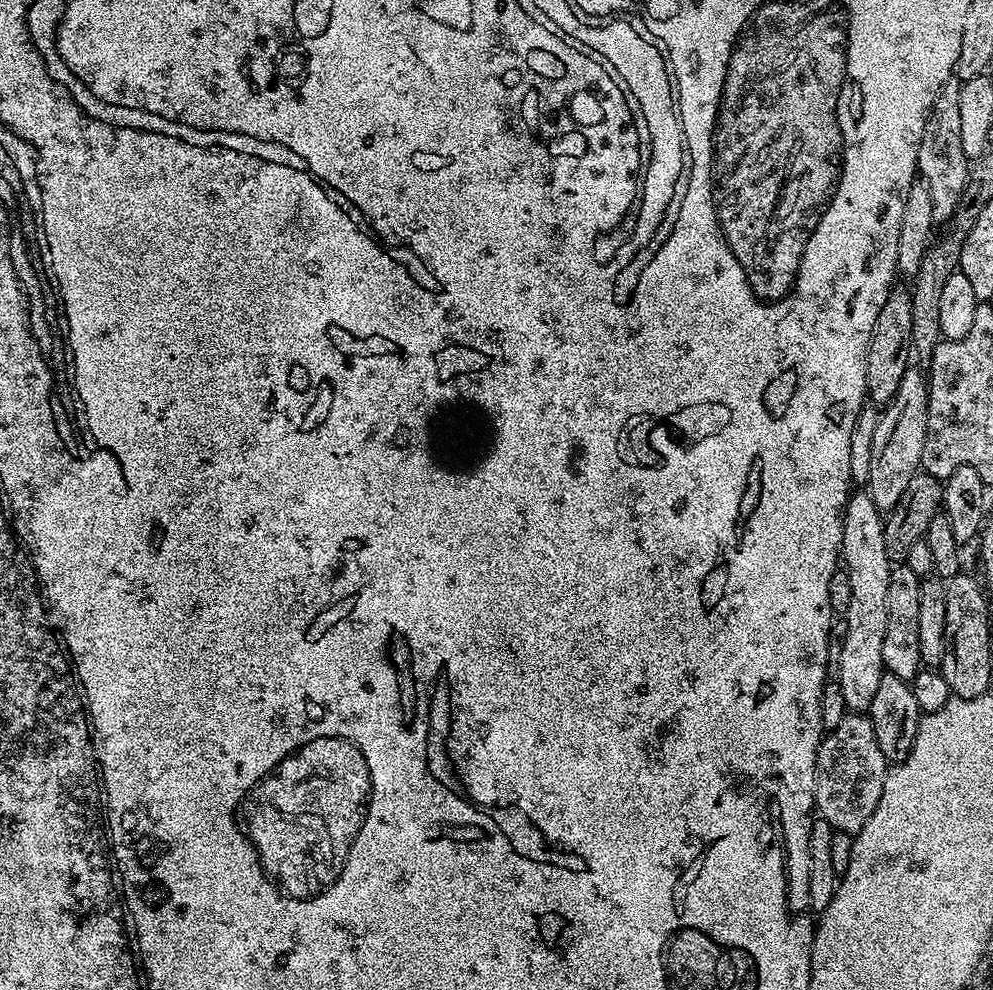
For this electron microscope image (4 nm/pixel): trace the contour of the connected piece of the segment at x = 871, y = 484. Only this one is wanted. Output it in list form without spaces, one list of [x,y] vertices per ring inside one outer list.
[[[909,366],[898,386],[898,394],[881,411],[871,442],[870,469],[866,491],[875,508],[887,514],[898,504],[910,479],[921,469],[922,449],[928,429],[928,381],[925,373]]]

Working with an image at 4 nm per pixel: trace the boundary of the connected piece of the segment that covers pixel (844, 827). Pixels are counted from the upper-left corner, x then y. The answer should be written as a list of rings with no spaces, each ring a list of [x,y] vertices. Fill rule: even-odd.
[[[849,712],[838,722],[838,726],[827,729],[823,733],[820,745],[816,751],[816,807],[819,819],[830,822],[837,832],[855,834],[870,822],[874,810],[878,806],[878,798],[882,798],[882,786],[890,771],[890,762],[882,754],[876,741],[874,726],[867,715]]]

